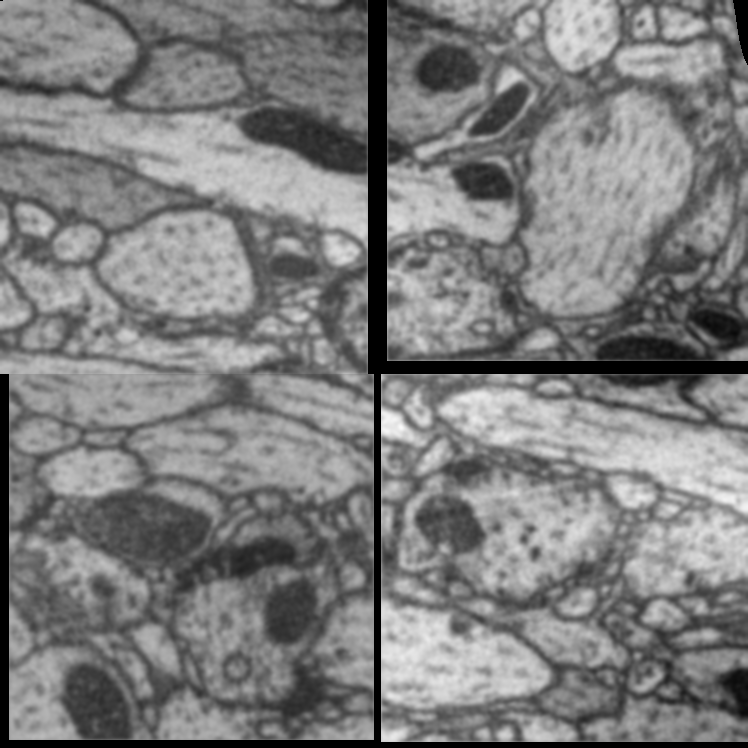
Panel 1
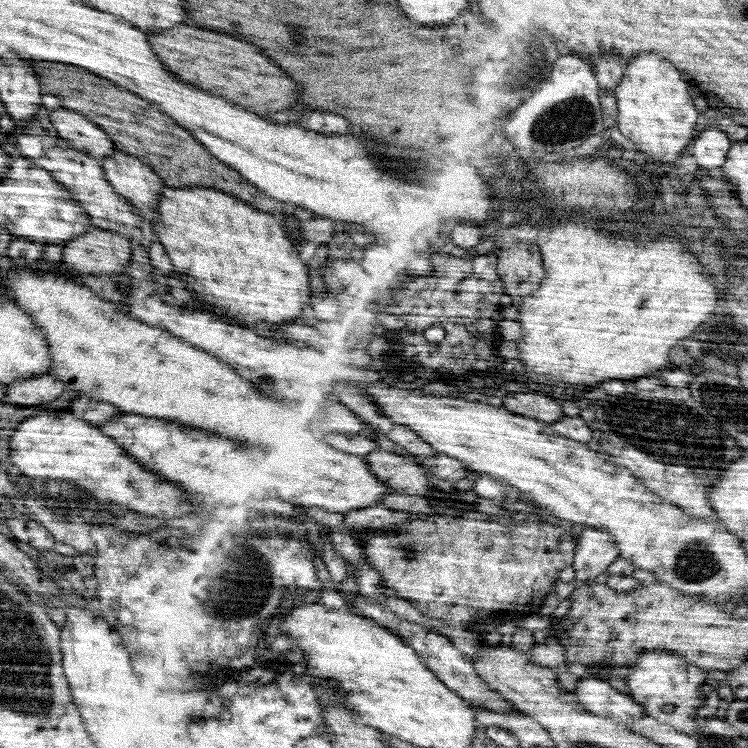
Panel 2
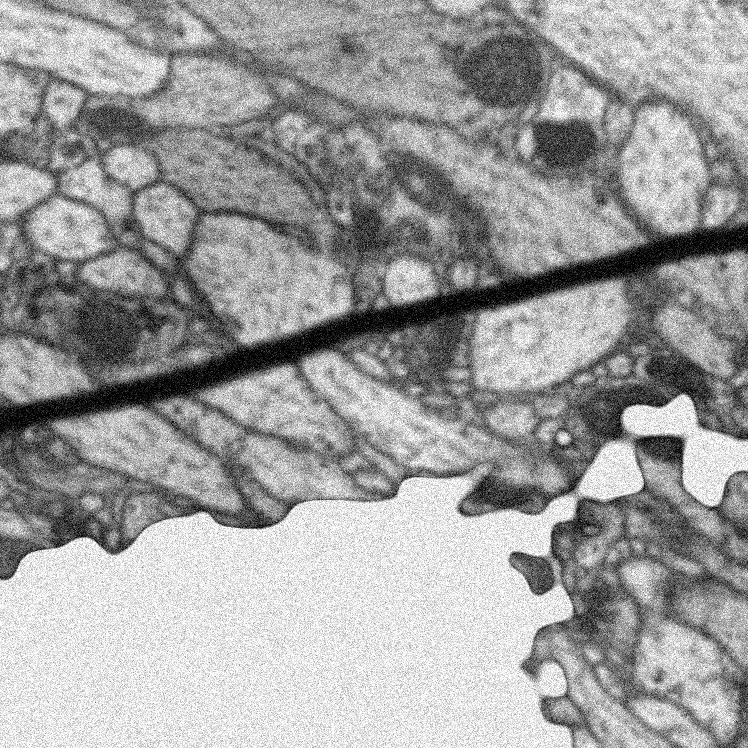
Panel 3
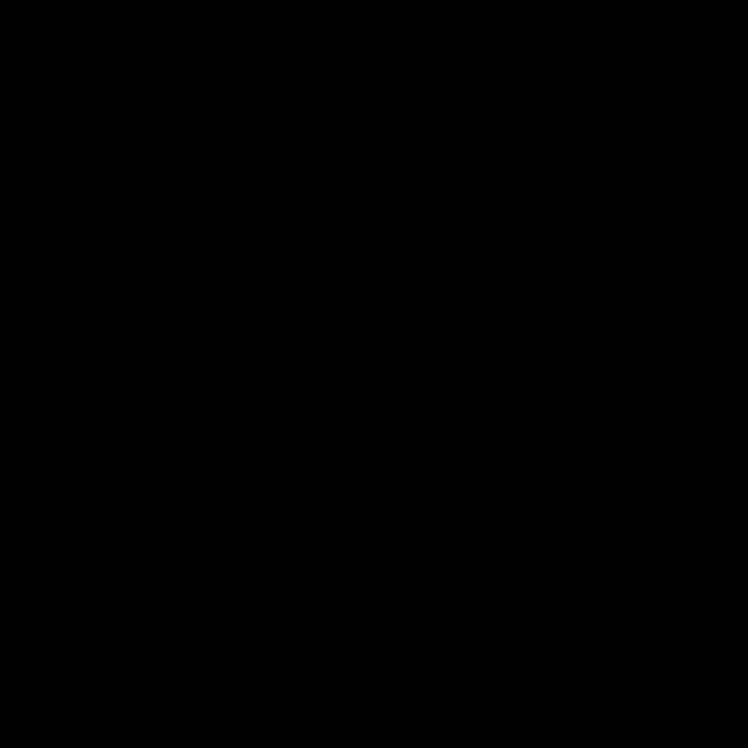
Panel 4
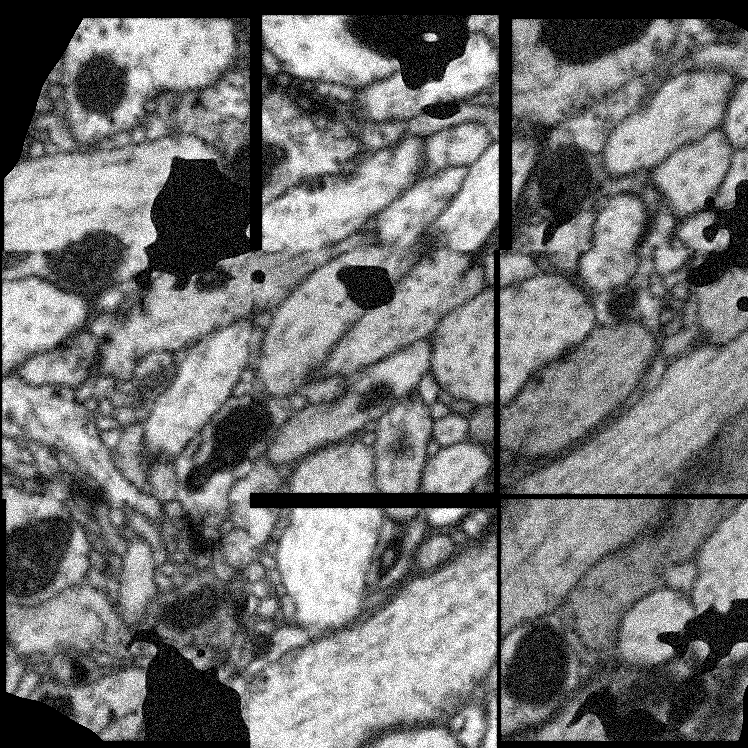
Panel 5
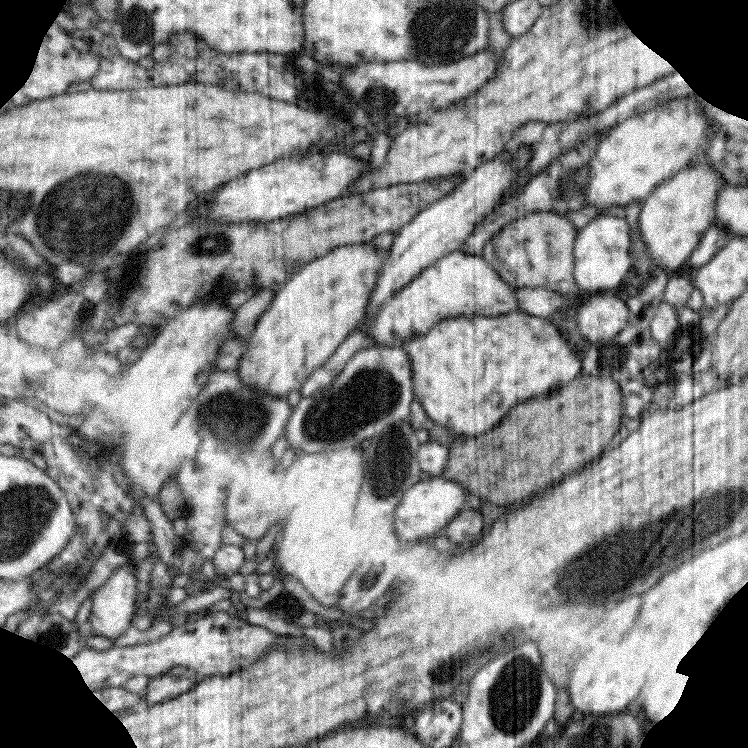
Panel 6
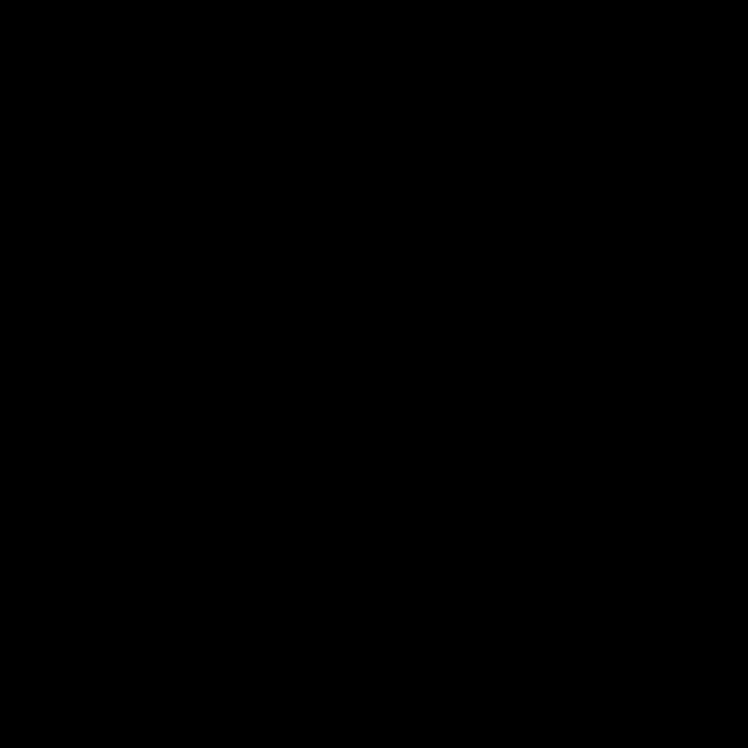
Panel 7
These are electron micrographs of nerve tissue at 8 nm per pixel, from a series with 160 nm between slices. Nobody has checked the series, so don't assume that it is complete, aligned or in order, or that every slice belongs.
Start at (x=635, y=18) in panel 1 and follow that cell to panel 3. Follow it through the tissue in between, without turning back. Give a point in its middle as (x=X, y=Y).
(x=719, y=206)

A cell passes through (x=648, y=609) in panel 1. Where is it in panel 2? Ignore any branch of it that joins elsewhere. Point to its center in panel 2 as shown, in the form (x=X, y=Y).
(x=596, y=694)

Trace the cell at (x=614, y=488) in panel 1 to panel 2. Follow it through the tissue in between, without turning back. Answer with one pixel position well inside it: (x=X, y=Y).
(x=595, y=553)

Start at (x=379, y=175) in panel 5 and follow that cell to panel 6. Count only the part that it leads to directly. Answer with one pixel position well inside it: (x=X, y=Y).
(x=283, y=188)

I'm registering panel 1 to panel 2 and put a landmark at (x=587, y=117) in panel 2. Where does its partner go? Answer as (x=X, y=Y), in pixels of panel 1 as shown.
(x=530, y=86)

